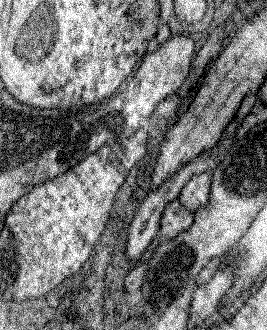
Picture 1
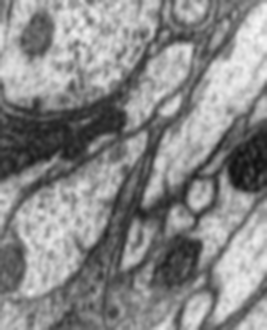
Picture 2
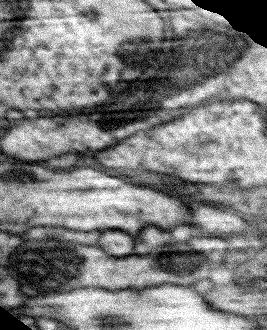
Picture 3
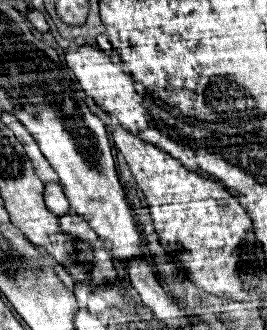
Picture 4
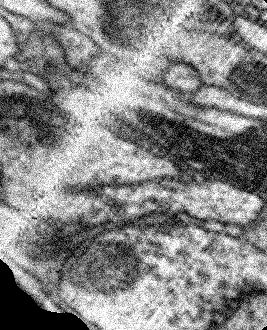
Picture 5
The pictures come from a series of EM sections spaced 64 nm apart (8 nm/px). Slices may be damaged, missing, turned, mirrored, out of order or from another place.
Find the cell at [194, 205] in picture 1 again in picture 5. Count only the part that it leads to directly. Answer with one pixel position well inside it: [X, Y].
[182, 78]

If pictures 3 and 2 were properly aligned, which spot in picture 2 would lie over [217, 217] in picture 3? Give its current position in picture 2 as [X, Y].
[125, 263]

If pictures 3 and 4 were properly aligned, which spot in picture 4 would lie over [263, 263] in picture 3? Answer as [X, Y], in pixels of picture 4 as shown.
[131, 327]

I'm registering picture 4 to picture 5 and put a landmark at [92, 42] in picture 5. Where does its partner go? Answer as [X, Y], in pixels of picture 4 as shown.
[79, 292]

